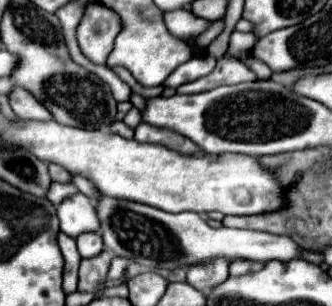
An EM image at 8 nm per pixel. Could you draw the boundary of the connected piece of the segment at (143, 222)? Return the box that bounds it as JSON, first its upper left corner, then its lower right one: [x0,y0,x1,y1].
[96,188,298,270]

